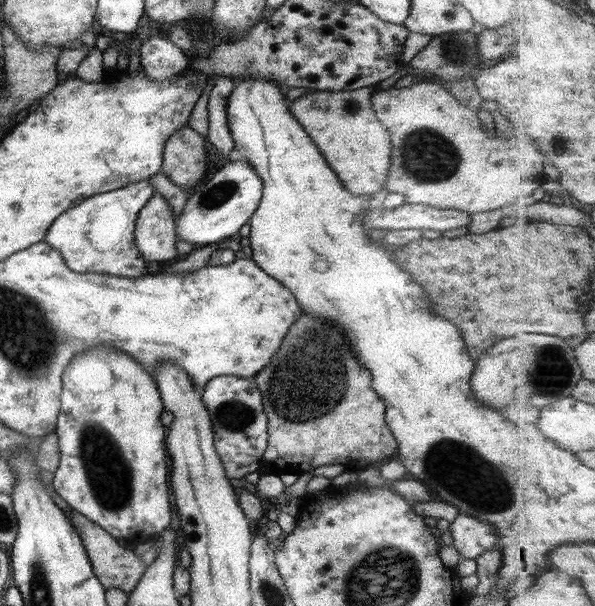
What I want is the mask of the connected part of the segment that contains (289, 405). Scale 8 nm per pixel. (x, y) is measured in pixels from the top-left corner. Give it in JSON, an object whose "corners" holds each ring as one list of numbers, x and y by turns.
{"corners":[[301,316,299,322,291,328,291,332,287,334,287,338,283,340,283,346,279,350,279,354,271,360,271,364,267,368,263,368,263,372,257,374,257,378,253,378,254,384,257,384,259,392,261,392,263,400,264,413,268,418,268,447,264,452,262,462,265,466,269,466,271,471,279,475,282,472,291,472,291,474,301,474,313,471,319,466,327,466,327,464,343,464,347,471,361,471,369,466,378,466,381,460,393,456,398,451,398,442,394,439,391,429,387,426,385,416,385,403,379,399,379,395,371,389,371,373,363,368,357,360,351,360,353,354,349,350,349,346,345,344,345,338,329,328,327,324,323,324,321,320,315,320,311,316]]}

